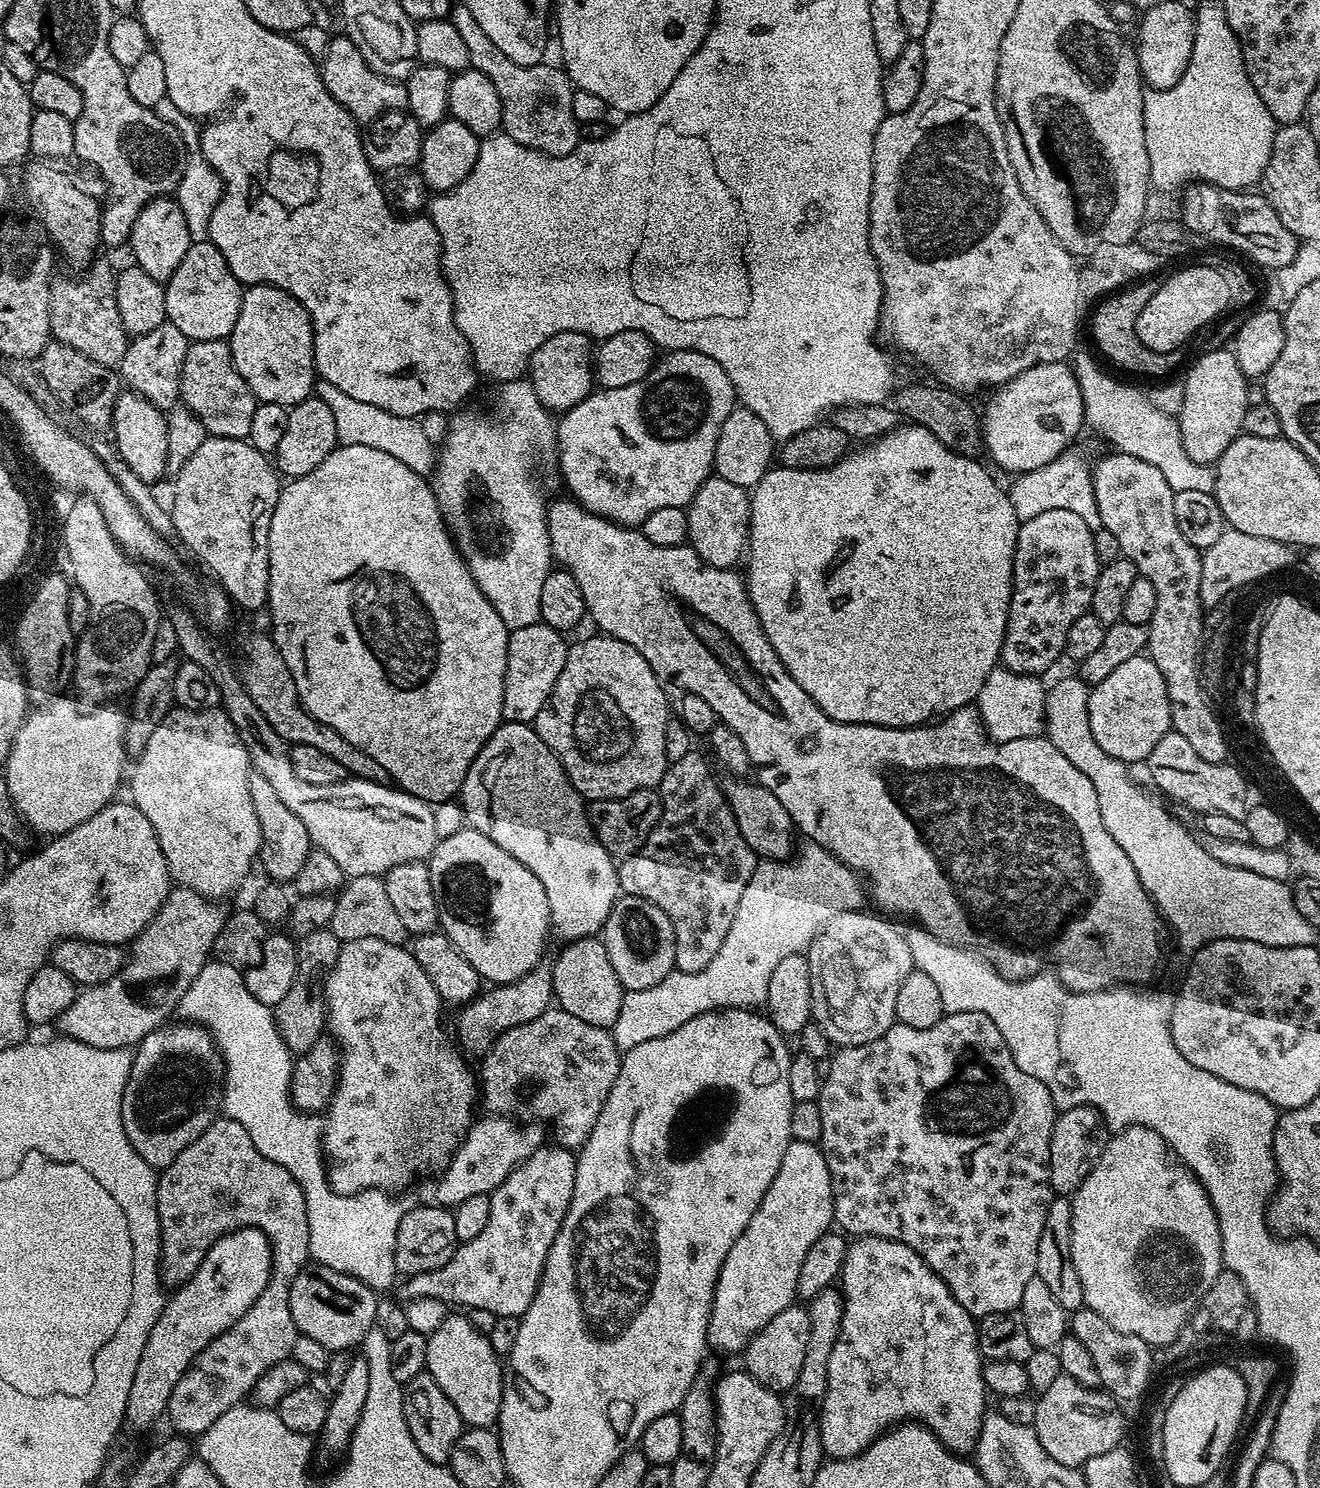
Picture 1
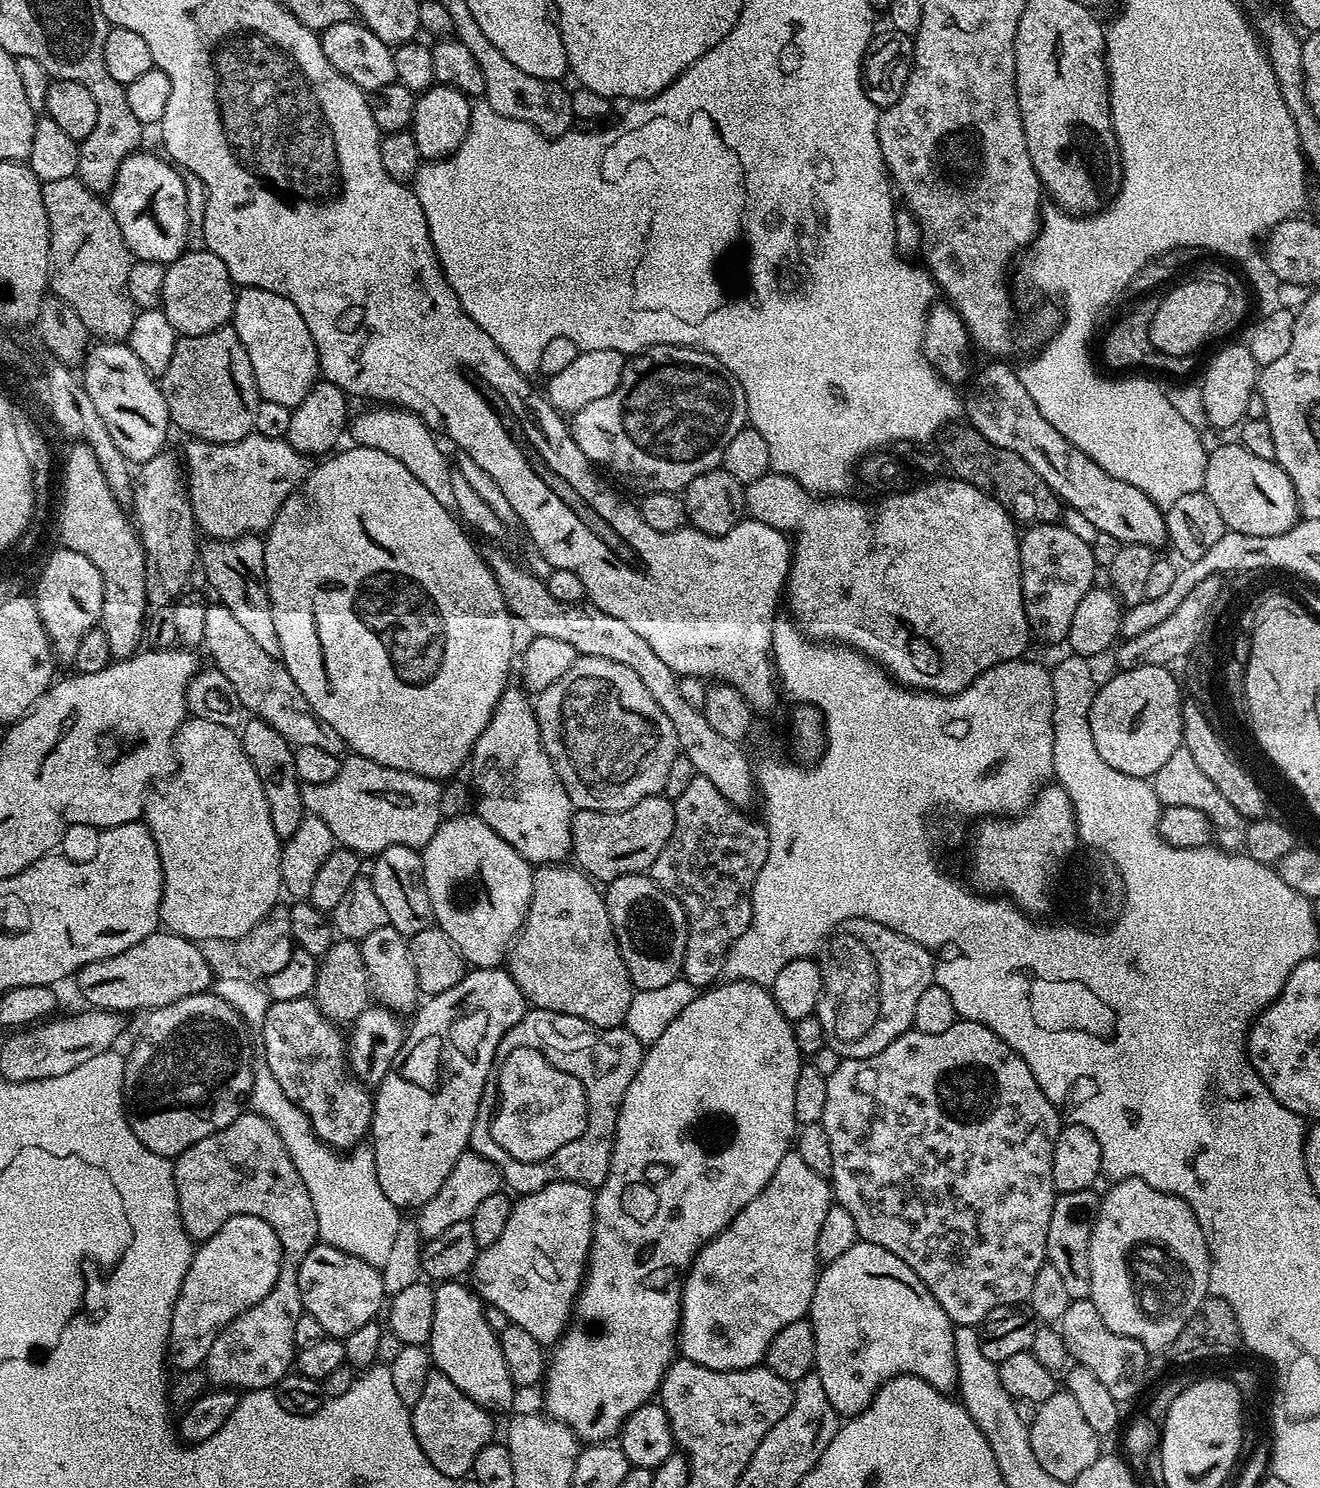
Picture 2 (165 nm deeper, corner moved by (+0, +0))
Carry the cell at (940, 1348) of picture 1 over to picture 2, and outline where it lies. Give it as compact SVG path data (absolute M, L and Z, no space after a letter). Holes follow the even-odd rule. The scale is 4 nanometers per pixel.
M860 1240L846 1254L827 1261L819 1269L808 1316L816 1347L814 1374L822 1378L826 1398L830 1398L830 1406L841 1418L864 1412L879 1388L899 1375L922 1378L940 1392L951 1393L957 1387L954 1320L947 1316L918 1274L902 1258L882 1250L882 1246Z

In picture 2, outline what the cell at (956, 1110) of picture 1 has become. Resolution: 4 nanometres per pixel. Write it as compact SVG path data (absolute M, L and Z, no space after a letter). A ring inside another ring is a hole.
M957 1019L956 1024L950 1026L950 1030L946 1030L943 1034L922 1034L915 1030L909 1030L903 1032L898 1038L894 1038L894 1042L890 1042L890 1046L886 1046L886 1050L878 1050L878 1054L874 1054L870 1058L858 1058L857 1060L841 1059L838 1070L835 1070L834 1074L827 1076L827 1082L825 1112L822 1114L819 1122L823 1124L826 1130L826 1135L830 1140L830 1151L833 1155L830 1187L835 1203L841 1204L850 1214L850 1218L854 1218L854 1226L858 1226L858 1237L860 1240L882 1246L882 1250L890 1250L890 1254L902 1258L902 1262L906 1262L906 1266L910 1266L910 1270L914 1270L914 1274L918 1274L920 1268L1041 1268L1046 1263L1048 1255L1046 1234L1050 1230L1050 1214L1054 1210L1054 1202L1058 1195L1052 1181L1054 1142L1062 1127L1062 1116L1060 1120L1059 1114L1056 1113L1059 1112L1057 1105L1051 1104L1046 1098L1046 1094L1042 1094L1042 1090L1038 1086L1030 1066L1026 1066L1024 1059L1010 1045L1002 1042L1002 1038L998 1038L998 1034L994 1034L994 1030L990 1030L973 1020L962 1019Z

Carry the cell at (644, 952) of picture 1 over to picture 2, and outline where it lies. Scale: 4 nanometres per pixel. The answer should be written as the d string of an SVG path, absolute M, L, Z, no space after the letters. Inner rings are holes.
M643 873L623 875L609 881L607 888L604 892L607 912L633 987L640 991L669 985L683 971L688 941L688 918L684 907Z

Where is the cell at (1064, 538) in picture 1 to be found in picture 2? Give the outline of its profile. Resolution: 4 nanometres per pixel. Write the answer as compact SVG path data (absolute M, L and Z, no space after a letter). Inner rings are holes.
M1060 522L1055 524L1034 524L1023 529L1020 536L1020 581L1022 598L1028 619L1028 631L1033 637L1045 640L1048 644L1067 641L1070 624L1078 602L1086 597L1097 583L1098 567L1092 553L1092 545L1082 541L1073 531L1064 528Z

